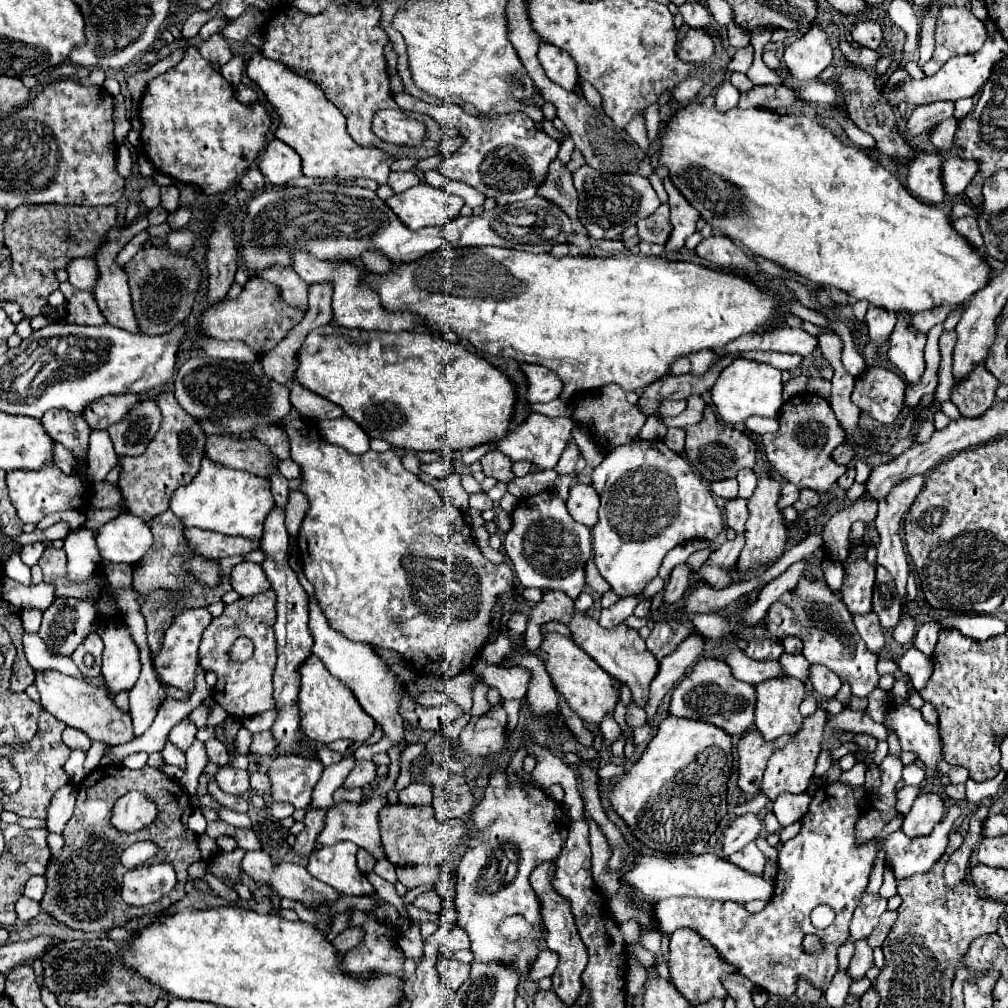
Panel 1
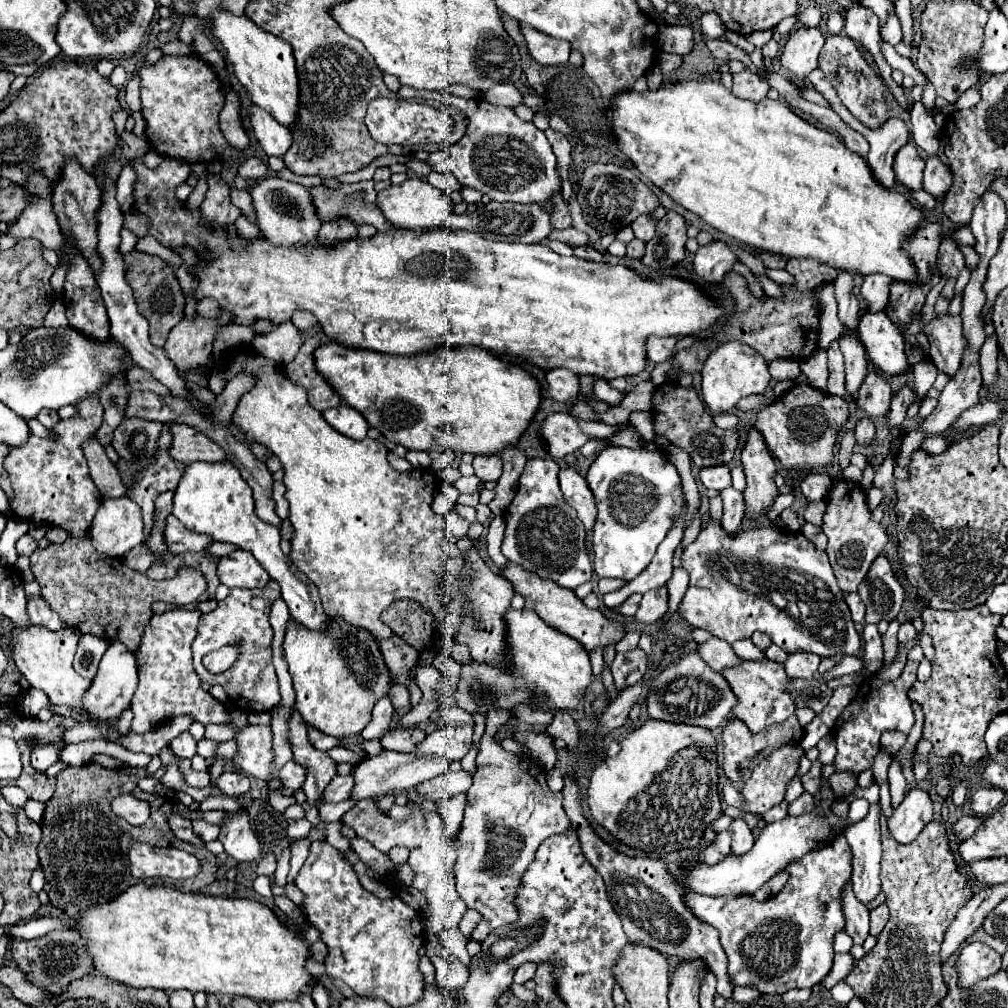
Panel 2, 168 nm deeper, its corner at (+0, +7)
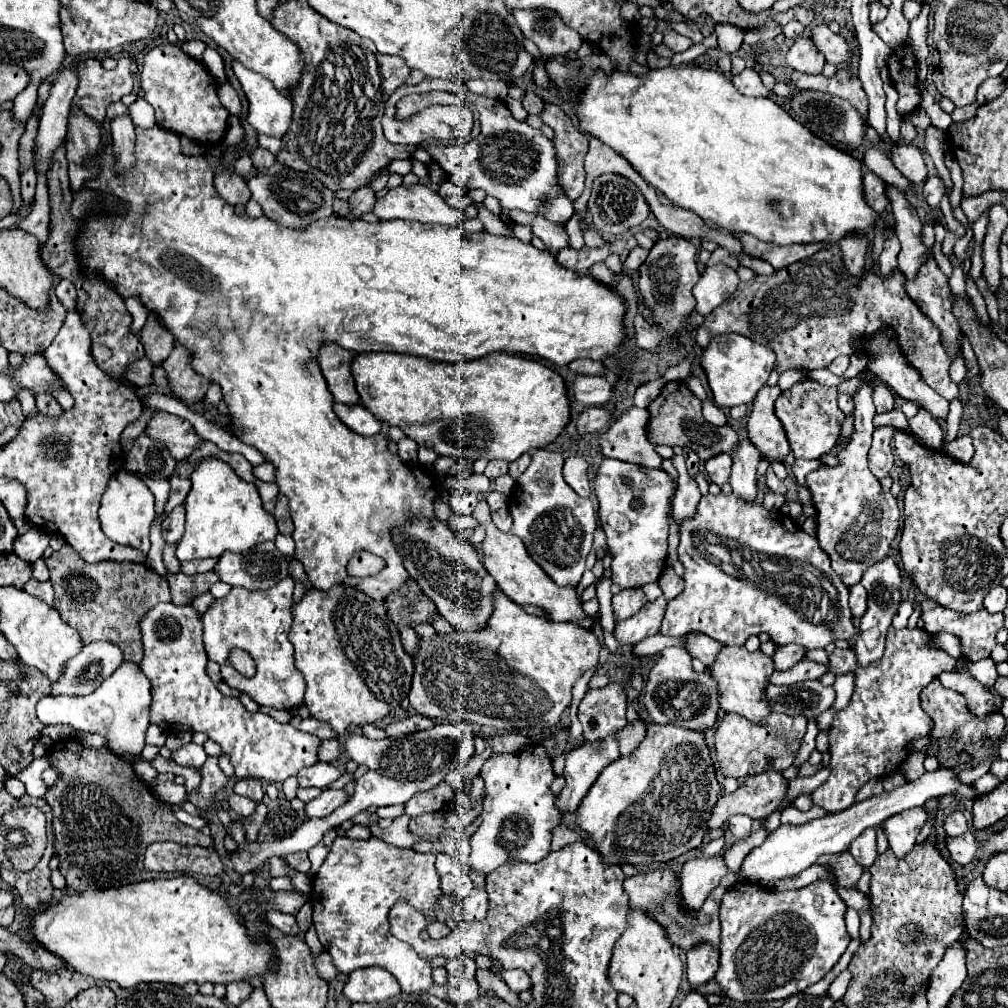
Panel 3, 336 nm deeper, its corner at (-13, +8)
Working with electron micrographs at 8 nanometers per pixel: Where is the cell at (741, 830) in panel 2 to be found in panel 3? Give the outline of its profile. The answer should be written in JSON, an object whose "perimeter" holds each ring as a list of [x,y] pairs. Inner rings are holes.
{"perimeter":[[[735,815],[735,817],[729,817],[727,821],[727,827],[735,839],[745,839],[751,833],[751,825],[753,825],[753,819],[747,815]]]}

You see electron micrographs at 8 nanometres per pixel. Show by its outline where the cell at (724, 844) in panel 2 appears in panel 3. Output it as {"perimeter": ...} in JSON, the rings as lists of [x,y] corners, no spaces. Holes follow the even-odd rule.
{"perimeter":[[[697,857],[691,859],[683,865],[681,869],[681,887],[679,887],[679,897],[681,897],[681,909],[685,913],[697,913],[707,899],[707,895],[719,885],[721,877],[727,873],[727,867],[723,863],[723,857]]]}

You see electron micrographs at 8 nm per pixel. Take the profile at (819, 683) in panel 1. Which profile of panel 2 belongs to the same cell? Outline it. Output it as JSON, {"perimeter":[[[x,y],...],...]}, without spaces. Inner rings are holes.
{"perimeter":[[[796,652],[790,654],[788,660],[784,662],[786,672],[792,678],[806,678],[812,680],[818,674],[818,666],[820,666],[820,658],[816,654],[808,654],[808,652]]]}

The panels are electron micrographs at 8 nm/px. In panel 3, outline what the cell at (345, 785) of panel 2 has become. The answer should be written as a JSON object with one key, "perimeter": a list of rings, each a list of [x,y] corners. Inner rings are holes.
{"perimeter":[[[325,789],[319,797],[311,799],[305,805],[305,813],[309,819],[321,819],[321,817],[329,817],[337,807],[341,807],[345,803],[345,793],[343,789],[333,791],[333,789]]]}

